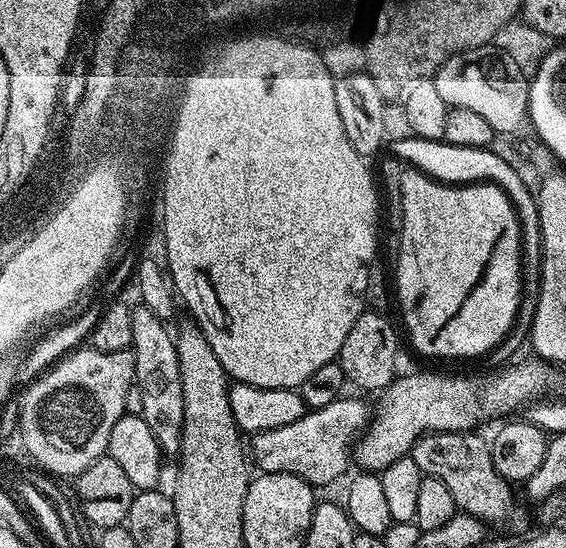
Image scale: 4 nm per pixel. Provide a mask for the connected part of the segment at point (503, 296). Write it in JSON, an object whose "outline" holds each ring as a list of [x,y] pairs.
{"outline":[[[403,168],[399,174],[399,190],[403,193],[403,223],[399,226],[399,255],[395,258],[395,294],[399,297],[399,306],[403,309],[403,322],[407,325],[407,334],[411,337],[411,346],[419,354],[427,358],[475,358],[478,354],[490,355],[492,350],[499,346],[504,339],[511,334],[515,325],[515,313],[519,310],[519,254],[524,253],[524,243],[520,233],[519,218],[516,207],[512,205],[507,193],[494,184],[472,184],[472,185],[446,185],[428,177],[423,172],[414,168]]]}

